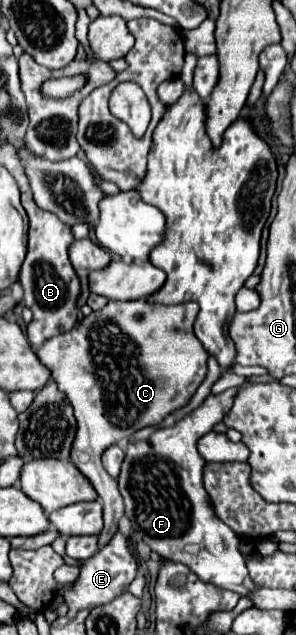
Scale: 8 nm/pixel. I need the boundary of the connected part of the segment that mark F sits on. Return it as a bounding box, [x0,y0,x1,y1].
[117,388,259,596]

